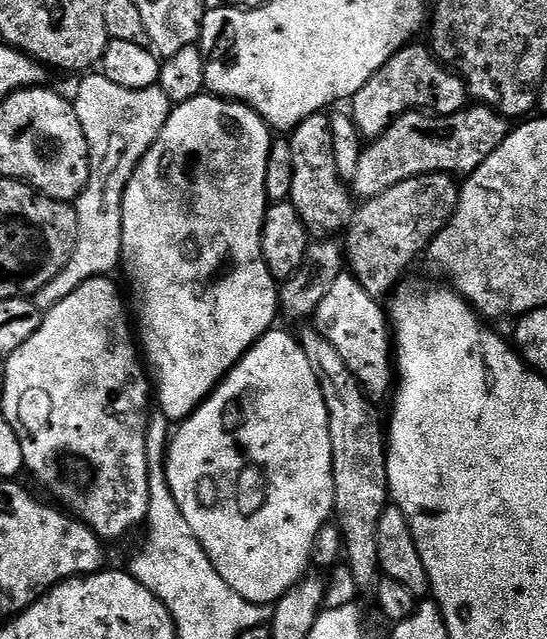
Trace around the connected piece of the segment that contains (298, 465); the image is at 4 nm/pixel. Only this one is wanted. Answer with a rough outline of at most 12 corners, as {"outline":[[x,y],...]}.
{"outline":[[272,328],[184,422],[169,488],[267,606],[335,508],[329,412]]}

